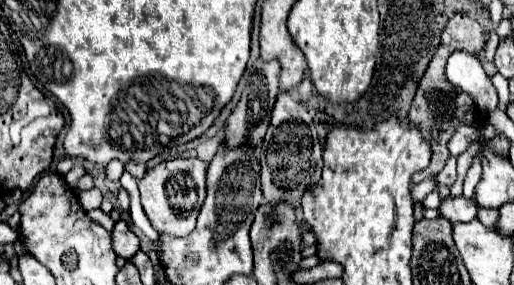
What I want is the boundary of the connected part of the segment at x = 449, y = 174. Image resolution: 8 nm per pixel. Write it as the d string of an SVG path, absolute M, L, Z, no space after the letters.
M450 156L444 170L436 176L436 182L438 184L446 184L446 186L452 186L456 182L456 158Z

